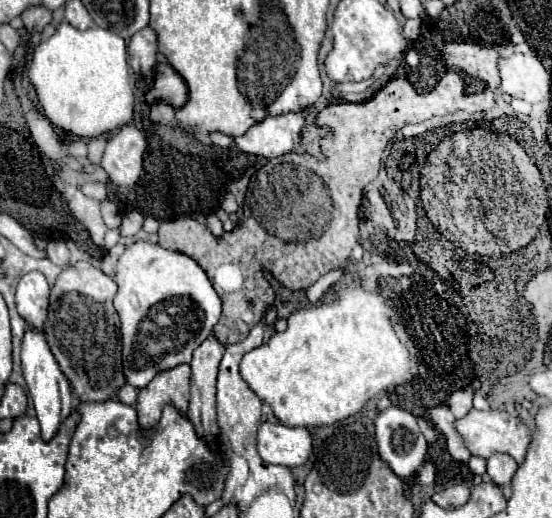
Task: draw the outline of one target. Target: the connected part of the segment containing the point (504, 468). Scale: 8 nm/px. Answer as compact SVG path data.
M492 454L488 458L488 468L486 474L490 476L490 480L498 486L508 486L514 478L518 470L518 464L514 462L514 458L510 458L508 454Z

